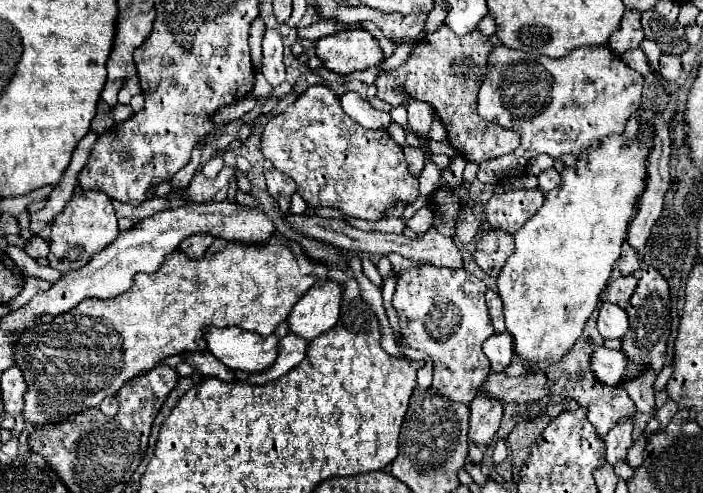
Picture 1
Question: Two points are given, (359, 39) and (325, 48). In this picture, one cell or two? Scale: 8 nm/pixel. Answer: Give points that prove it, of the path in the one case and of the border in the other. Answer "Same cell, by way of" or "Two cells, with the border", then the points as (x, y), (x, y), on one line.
Same cell, by way of (333, 44)

